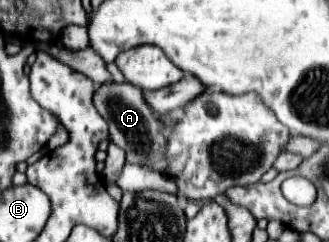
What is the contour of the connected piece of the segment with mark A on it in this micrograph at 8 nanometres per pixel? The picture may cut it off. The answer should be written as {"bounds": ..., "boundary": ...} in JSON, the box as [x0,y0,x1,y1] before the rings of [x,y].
{"bounds":[94,83,168,173],"boundary":[[[102,83],[94,91],[94,107],[108,123],[110,141],[126,151],[126,161],[136,163],[142,167],[148,167],[156,173],[166,173],[168,161],[166,161],[166,137],[162,133],[164,123],[160,121],[160,115],[150,109],[150,105],[144,101],[142,89],[130,85],[130,83]]]}

